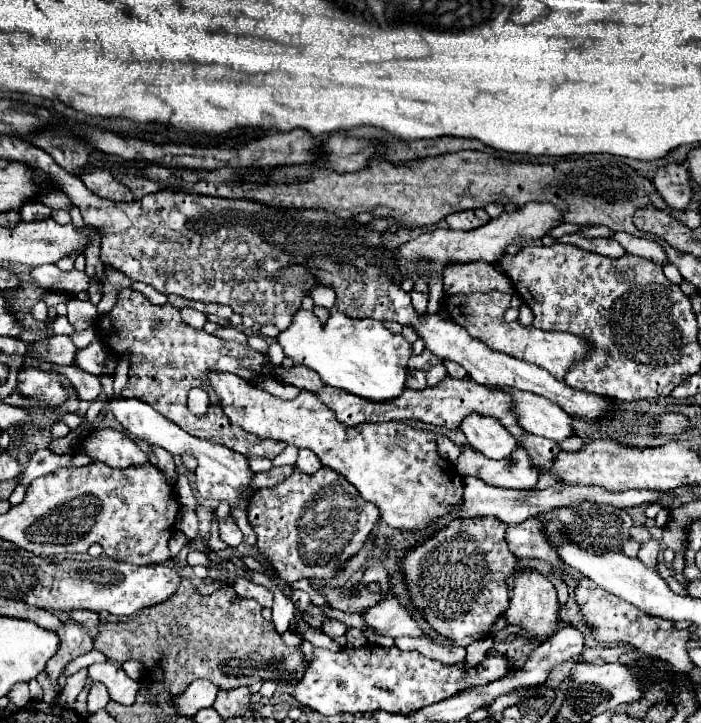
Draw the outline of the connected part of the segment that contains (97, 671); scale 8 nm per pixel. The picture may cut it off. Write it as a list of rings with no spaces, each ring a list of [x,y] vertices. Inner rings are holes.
[[[110,660],[104,662],[104,664],[92,664],[92,666],[88,668],[88,676],[90,676],[92,680],[102,682],[102,684],[108,688],[110,698],[112,698],[114,702],[126,704],[126,706],[130,706],[130,704],[134,702],[136,692],[138,692],[138,688],[140,688],[140,684],[138,684],[136,680],[132,680],[132,678],[124,672],[124,668],[122,668],[120,664],[110,662]]]

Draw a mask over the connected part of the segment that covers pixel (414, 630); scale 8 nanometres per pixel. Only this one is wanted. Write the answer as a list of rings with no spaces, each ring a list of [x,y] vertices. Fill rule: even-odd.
[[[386,598],[380,604],[368,608],[362,614],[362,620],[366,622],[370,632],[380,636],[390,636],[390,638],[422,636],[420,624],[410,616],[410,612],[396,598]]]

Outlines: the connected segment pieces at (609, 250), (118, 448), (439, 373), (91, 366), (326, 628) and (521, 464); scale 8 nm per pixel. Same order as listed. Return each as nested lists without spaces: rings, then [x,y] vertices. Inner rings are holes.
[[[566,234],[560,240],[566,242],[566,244],[574,244],[578,248],[584,248],[588,252],[596,252],[596,254],[608,256],[608,258],[618,258],[618,256],[626,254],[626,250],[612,238],[582,238],[578,234]]]
[[[114,428],[94,430],[92,434],[88,434],[82,442],[82,450],[92,460],[104,462],[112,468],[126,468],[126,466],[150,462],[148,454],[142,452],[130,436]]]
[[[440,362],[440,364],[436,364],[436,366],[434,366],[426,376],[428,376],[428,386],[434,386],[436,382],[440,382],[442,378],[448,376],[448,370],[446,370],[444,362]]]
[[[96,340],[88,348],[76,350],[74,364],[90,374],[100,374],[104,370],[104,360],[106,360],[106,348]]]
[[[326,620],[322,624],[322,632],[328,634],[330,638],[338,638],[338,636],[346,634],[346,626],[342,622],[338,622],[338,620]]]
[[[464,444],[454,464],[462,476],[476,476],[488,486],[532,488],[538,482],[538,472],[534,472],[526,450],[520,446],[502,460],[490,460],[476,448],[470,448],[470,444]]]

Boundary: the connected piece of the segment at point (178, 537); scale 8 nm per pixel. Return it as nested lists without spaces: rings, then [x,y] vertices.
[[[175,530],[168,543],[170,556],[172,556],[172,558],[176,558],[176,556],[180,554],[180,550],[186,546],[186,542],[188,542],[186,534],[184,534],[184,532]]]

